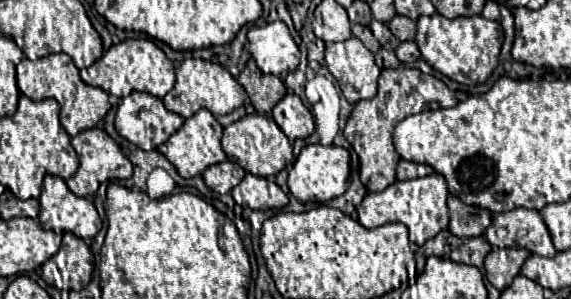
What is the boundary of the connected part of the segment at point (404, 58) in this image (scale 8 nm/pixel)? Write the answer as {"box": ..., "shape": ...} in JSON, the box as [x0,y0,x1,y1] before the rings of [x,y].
{"box":[396,41,420,65],"shape":[[[404,41],[404,43],[400,43],[398,49],[396,49],[396,57],[398,57],[404,65],[410,65],[410,63],[414,63],[416,59],[420,59],[420,51],[418,51],[418,47],[416,47],[414,41]]]}

